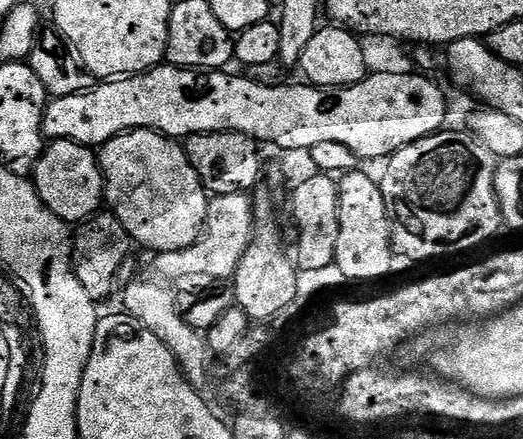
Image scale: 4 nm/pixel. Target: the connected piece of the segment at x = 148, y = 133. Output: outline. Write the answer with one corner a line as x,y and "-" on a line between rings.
130,130
99,147
104,197
129,239
156,254
194,245
204,233
210,195
179,141
154,130

